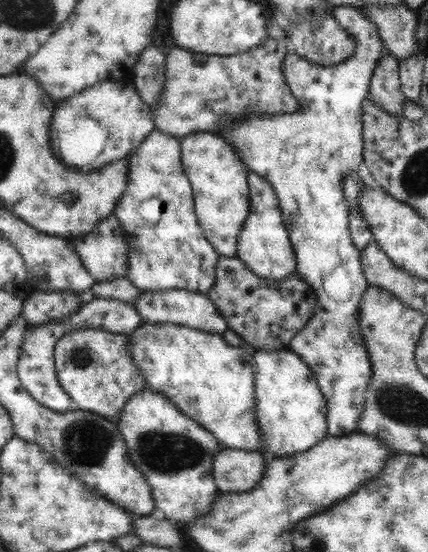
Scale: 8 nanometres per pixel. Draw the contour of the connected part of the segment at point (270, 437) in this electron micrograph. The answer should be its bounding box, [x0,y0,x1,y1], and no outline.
[252,349,329,457]

